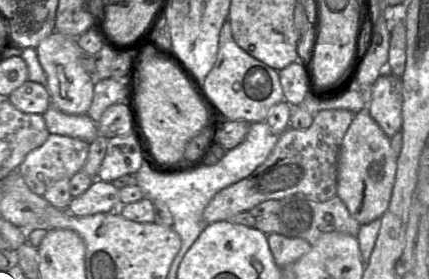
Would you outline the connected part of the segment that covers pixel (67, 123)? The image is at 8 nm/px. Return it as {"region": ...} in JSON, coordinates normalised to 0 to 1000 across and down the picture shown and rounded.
{"region":[[[117,376],[100,423],[117,480],[184,495],[205,513],[231,487],[226,444],[203,409],[161,412]]]}

